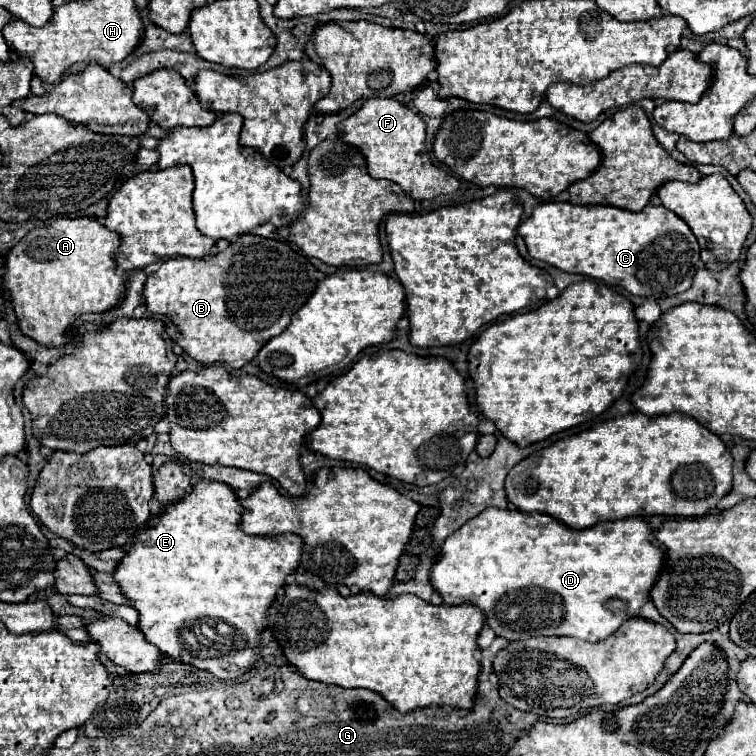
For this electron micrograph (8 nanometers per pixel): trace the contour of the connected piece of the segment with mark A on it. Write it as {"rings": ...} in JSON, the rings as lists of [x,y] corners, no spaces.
{"rings":[[[59,218],[59,220],[55,220],[55,222],[49,224],[49,226],[33,228],[21,242],[17,242],[17,244],[7,252],[5,274],[3,274],[3,288],[9,290],[9,294],[11,294],[11,304],[13,304],[13,310],[15,310],[15,314],[17,314],[17,320],[19,320],[19,330],[21,330],[25,336],[33,338],[35,342],[39,342],[39,344],[43,344],[43,346],[59,346],[59,344],[67,342],[65,330],[67,330],[77,318],[81,318],[83,314],[101,314],[101,312],[105,312],[105,310],[117,306],[119,300],[123,298],[123,290],[125,290],[123,278],[117,274],[117,266],[115,266],[115,258],[113,258],[113,254],[115,254],[117,248],[119,248],[119,236],[117,236],[115,232],[107,230],[107,228],[105,228],[99,220],[95,220],[95,218]]]}

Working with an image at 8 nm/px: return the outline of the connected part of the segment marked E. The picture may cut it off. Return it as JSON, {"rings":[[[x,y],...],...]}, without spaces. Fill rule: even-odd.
{"rings":[[[199,480],[191,494],[167,504],[155,522],[141,530],[113,572],[121,594],[139,612],[139,624],[147,642],[155,644],[165,656],[207,670],[223,680],[243,676],[259,658],[259,632],[265,628],[267,608],[275,600],[285,578],[299,566],[303,540],[297,534],[249,536],[239,532],[239,504],[231,486]]]}

